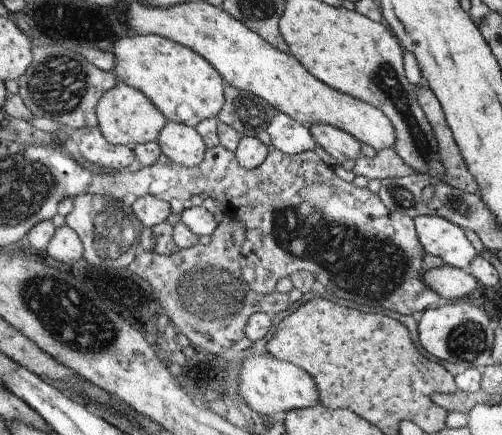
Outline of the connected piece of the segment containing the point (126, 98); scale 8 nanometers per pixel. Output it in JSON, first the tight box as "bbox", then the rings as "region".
{"bbox":[96,82,167,146],"region":[[[122,82],[116,83],[114,88],[102,96],[96,112],[99,119],[98,128],[108,141],[117,145],[135,146],[156,141],[167,121],[167,117],[140,89]]]}

